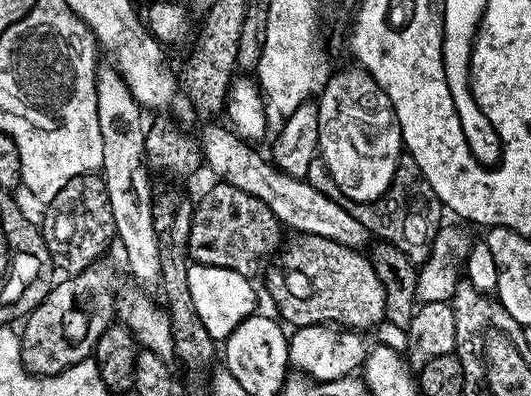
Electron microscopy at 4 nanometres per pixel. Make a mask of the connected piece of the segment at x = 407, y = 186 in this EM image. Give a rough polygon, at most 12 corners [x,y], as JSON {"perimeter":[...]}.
{"perimeter":[[400,154],[374,203],[342,204],[372,236],[429,257],[445,216],[417,161]]}

